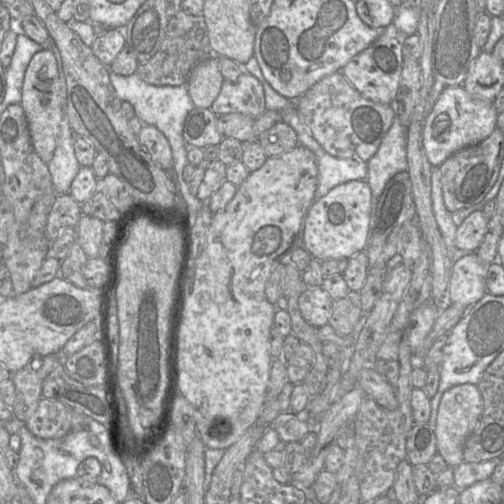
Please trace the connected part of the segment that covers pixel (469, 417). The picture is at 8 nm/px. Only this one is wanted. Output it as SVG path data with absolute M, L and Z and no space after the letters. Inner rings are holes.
M470 383L456 385L442 395L434 433L437 453L442 456L448 467L454 468L464 462L464 444L479 424L482 412L483 399L477 385Z

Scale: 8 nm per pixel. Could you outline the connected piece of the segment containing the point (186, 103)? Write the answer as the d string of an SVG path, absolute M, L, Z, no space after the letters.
M109 69L110 82L121 101L129 102L143 124L158 128L168 140L173 154L174 174L179 183L179 196L187 209L191 220L203 206L203 201L193 196L190 192L190 183L183 178L183 170L188 163L187 145L183 138L183 129L187 115L194 109L194 104L189 96L186 85L180 86L154 86L144 82L136 73L129 76L119 75Z

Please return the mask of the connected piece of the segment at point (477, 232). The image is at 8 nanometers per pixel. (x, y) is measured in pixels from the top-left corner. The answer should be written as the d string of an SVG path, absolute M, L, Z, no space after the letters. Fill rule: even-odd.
M482 211L471 213L457 227L454 247L459 253L476 252L487 230L488 219Z

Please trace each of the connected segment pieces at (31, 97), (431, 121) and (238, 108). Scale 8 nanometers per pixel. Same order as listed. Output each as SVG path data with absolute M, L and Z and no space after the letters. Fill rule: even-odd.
M43 48L32 57L24 77L21 106L34 151L48 164L53 158L62 122L60 79L56 59L50 49Z
M462 85L444 88L426 116L422 131L422 144L432 167L439 167L459 150L485 140L497 127L497 117L491 101L473 99Z
M243 70L236 82L223 81L210 109L216 115L240 113L257 119L266 111L263 86L256 77Z

